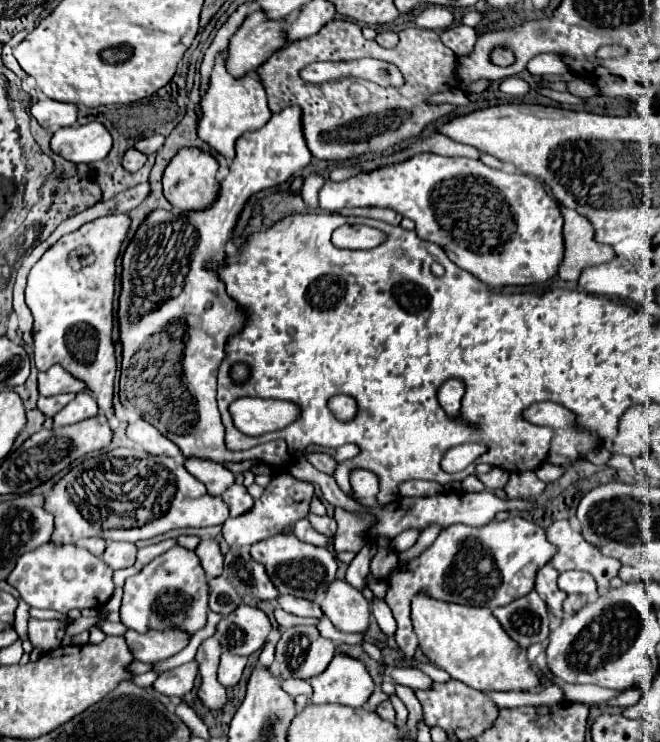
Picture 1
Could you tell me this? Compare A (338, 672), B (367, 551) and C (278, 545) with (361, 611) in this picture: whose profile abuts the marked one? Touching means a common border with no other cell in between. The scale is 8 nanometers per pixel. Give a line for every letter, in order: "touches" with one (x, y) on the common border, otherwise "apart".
A: apart
B: touches (353, 586)
C: touches (325, 590)

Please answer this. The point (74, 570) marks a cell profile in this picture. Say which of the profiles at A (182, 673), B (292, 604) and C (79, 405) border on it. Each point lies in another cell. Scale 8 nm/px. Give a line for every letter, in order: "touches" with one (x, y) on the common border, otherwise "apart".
A: apart
B: apart
C: apart

